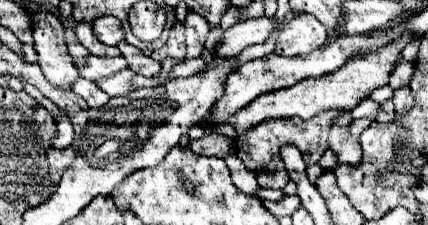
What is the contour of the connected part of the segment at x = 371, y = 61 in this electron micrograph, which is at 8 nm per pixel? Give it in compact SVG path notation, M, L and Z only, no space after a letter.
M412 34L402 36L400 40L380 48L378 52L366 54L366 56L354 56L352 60L348 60L344 64L344 68L338 68L336 72L318 76L318 78L306 78L296 82L294 86L282 88L282 92L266 92L264 96L258 96L254 102L250 102L246 108L242 108L238 114L234 114L226 126L222 126L218 132L230 138L236 138L242 130L264 122L268 118L292 118L292 116L300 116L302 120L308 120L312 116L316 116L318 112L330 110L330 108L346 108L352 110L360 100L364 100L368 96L370 90L388 84L388 76L392 66L400 60L400 52L406 46L406 42L412 40Z

